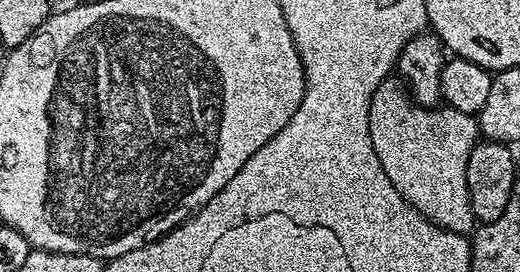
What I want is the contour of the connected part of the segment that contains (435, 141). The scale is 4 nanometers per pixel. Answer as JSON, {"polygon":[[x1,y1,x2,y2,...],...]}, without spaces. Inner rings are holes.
{"polygon":[[390,77,381,83,370,101,369,133,373,149,377,159,380,160,381,167,385,170,385,175,407,203,420,215,445,230,463,236,474,230,477,222,469,203,467,173,469,155,475,149,479,132,478,120,472,114,457,111,446,105,422,106,411,100,408,90,398,78]]}

